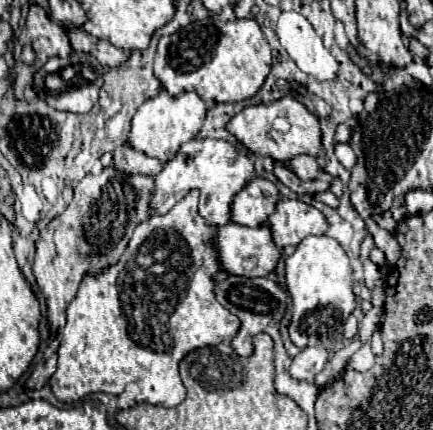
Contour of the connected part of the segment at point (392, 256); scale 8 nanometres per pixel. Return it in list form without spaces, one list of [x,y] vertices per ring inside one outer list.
[[[374,227],[374,231],[370,231],[370,233],[374,233],[372,235],[374,237],[374,245],[380,251],[384,251],[386,263],[390,267],[394,267],[394,263],[398,261],[398,255],[400,255],[400,247],[398,247],[398,241],[394,239],[394,235],[388,235],[388,231],[380,231],[380,227]]]

